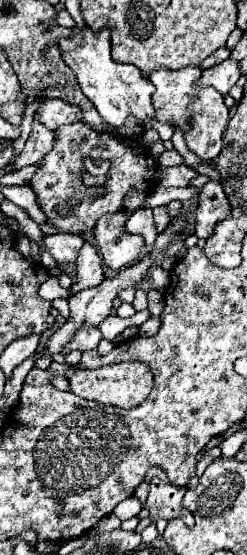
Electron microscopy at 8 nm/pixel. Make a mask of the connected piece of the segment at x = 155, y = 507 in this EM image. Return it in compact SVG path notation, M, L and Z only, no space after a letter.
M152 478L150 494L144 502L144 508L150 512L150 516L148 516L150 522L180 518L186 526L192 526L194 524L192 512L182 508L184 494L186 494L186 488L178 488L174 484L162 482L160 478Z

